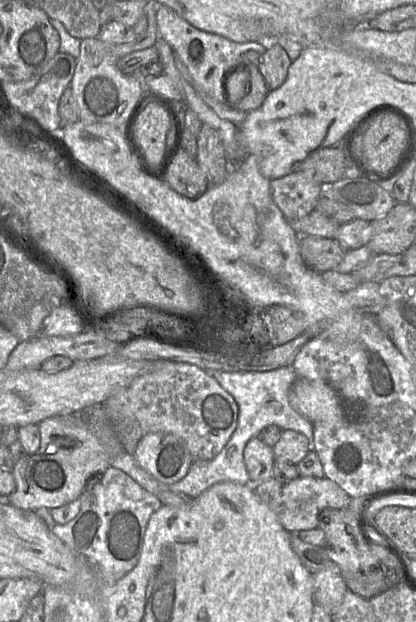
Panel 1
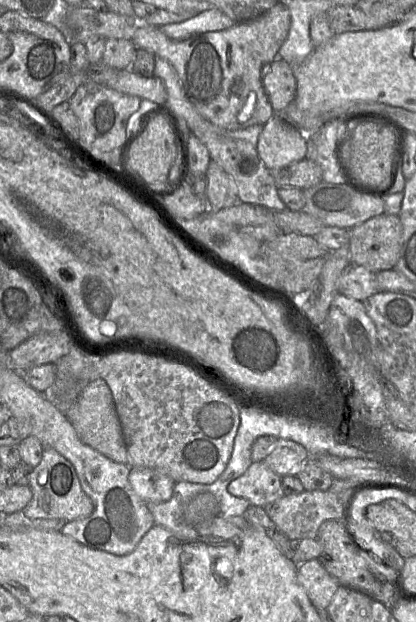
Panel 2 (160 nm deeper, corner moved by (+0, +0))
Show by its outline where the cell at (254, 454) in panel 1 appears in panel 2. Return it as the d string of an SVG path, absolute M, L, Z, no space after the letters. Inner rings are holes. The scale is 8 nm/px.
M252 462L246 472L228 485L231 495L249 501L251 505L265 507L282 498L281 477L265 462Z

